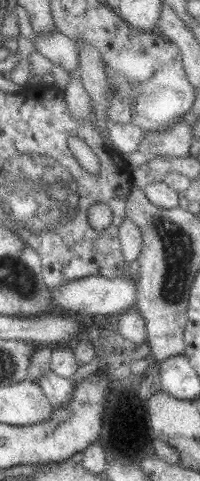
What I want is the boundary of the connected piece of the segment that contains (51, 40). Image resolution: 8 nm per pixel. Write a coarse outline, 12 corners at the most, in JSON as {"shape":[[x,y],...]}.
{"shape":[[58,29],[34,42],[35,52],[65,71],[77,70],[77,44]]}

